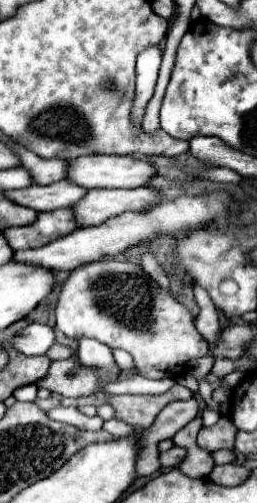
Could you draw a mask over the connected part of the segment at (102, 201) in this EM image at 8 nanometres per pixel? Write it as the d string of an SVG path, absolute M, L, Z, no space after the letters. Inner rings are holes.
M133 188L133 190L89 190L79 204L71 206L75 212L75 220L79 220L79 228L85 226L99 226L111 216L119 216L127 210L139 212L147 204L157 200L157 192L149 188Z

